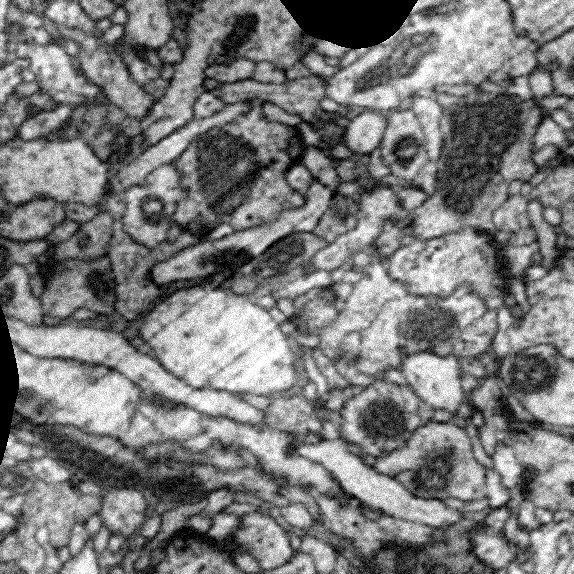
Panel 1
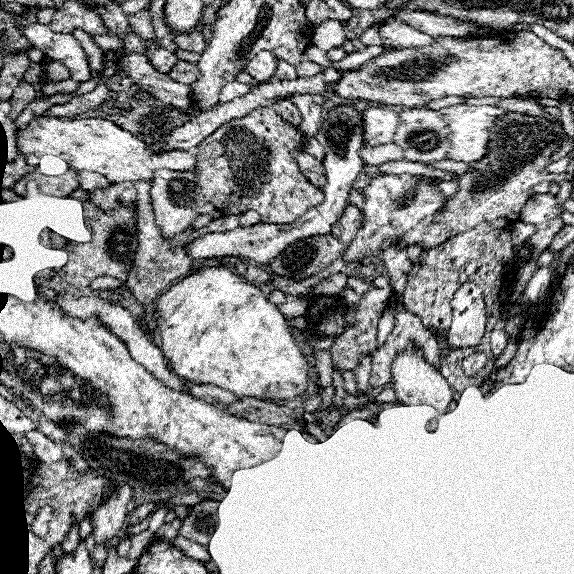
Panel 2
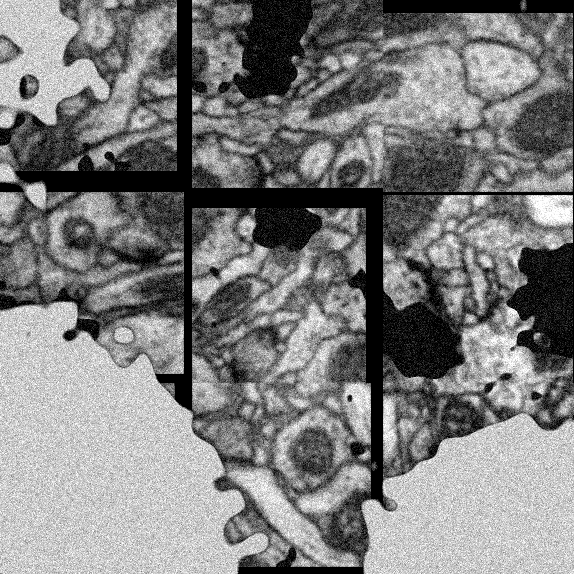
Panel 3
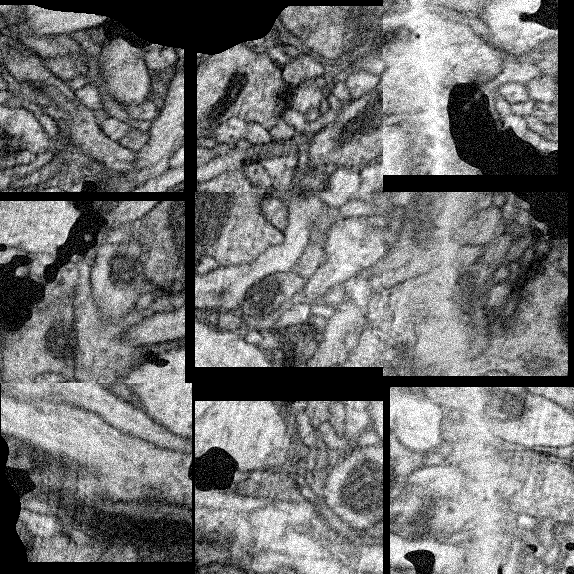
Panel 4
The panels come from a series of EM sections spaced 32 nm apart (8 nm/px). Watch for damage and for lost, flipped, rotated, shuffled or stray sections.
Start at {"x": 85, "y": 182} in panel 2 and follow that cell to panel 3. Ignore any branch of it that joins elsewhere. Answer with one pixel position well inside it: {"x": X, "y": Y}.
{"x": 2, "y": 235}

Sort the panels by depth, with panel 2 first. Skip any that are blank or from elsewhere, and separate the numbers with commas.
2, 4, 1, 3

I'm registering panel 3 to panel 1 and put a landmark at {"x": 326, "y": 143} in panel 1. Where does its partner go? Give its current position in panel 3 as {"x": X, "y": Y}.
{"x": 282, "y": 170}

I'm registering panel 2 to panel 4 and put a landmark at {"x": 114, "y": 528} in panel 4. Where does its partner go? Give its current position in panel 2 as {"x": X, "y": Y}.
{"x": 114, "y": 462}

